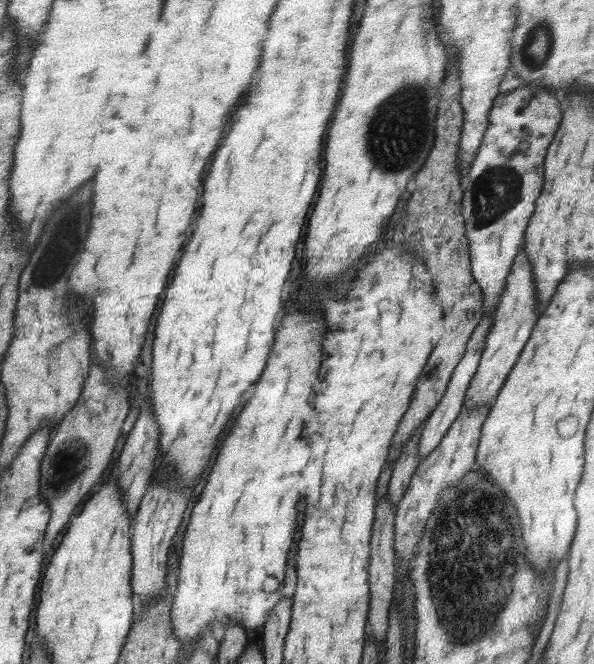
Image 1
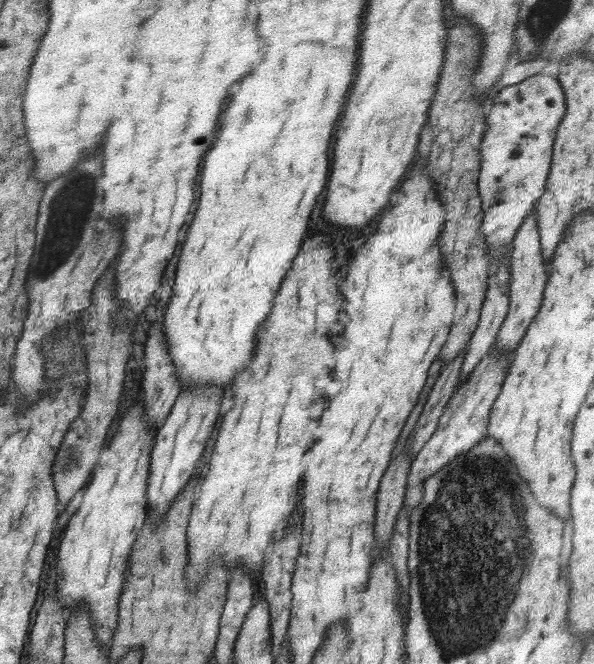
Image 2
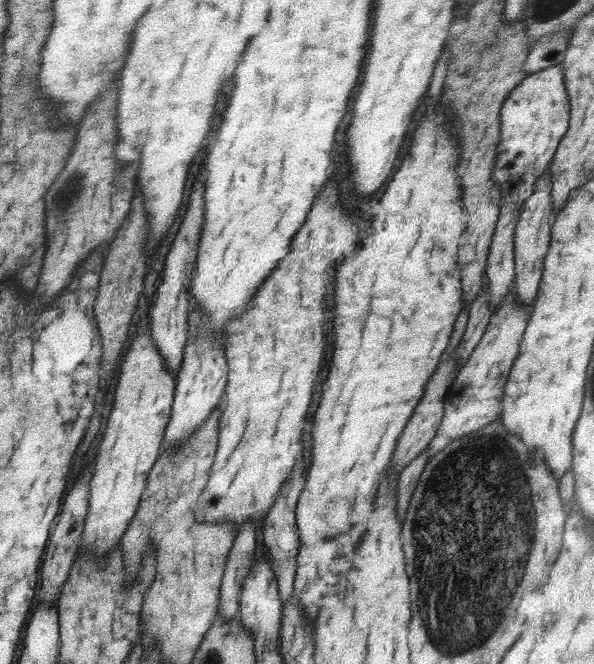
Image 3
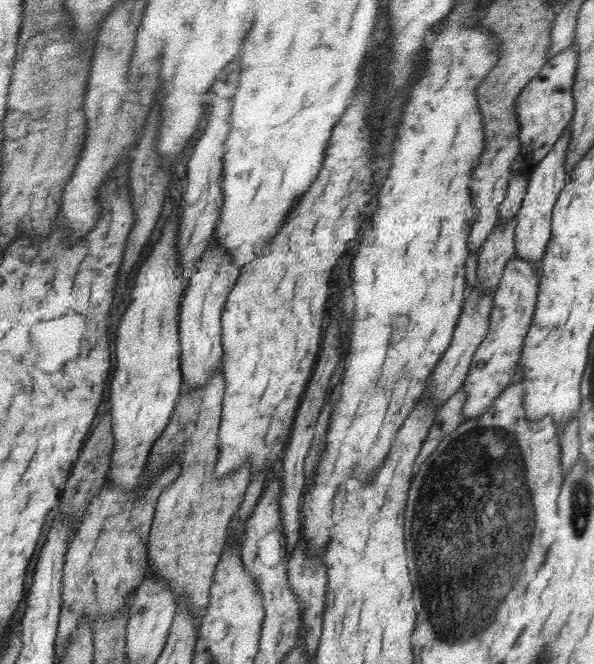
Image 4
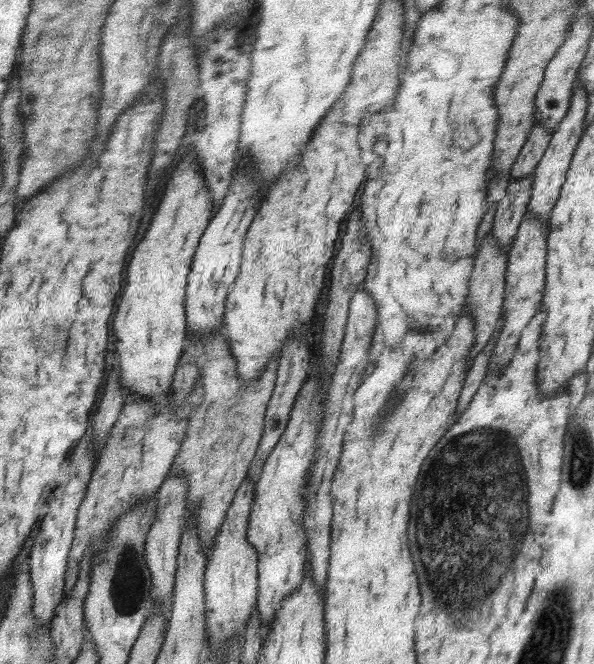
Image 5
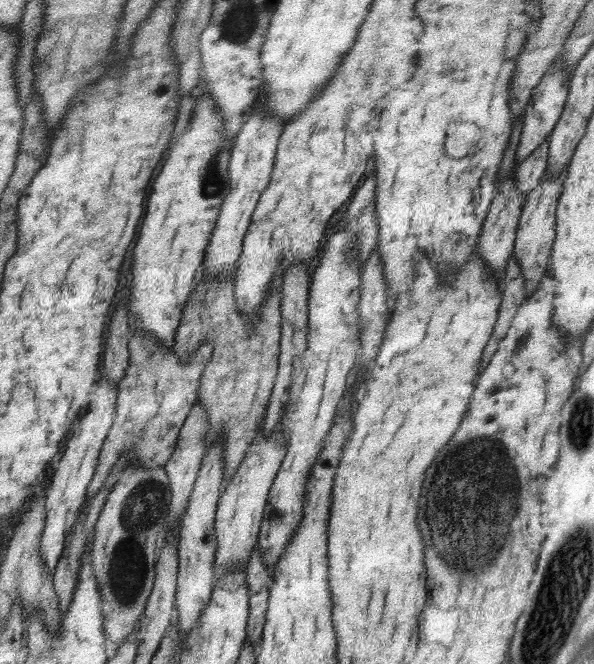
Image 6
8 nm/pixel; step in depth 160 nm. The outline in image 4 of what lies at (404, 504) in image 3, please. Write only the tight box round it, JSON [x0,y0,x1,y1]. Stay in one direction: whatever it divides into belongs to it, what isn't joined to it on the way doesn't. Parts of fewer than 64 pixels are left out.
[416,388,466,466]

